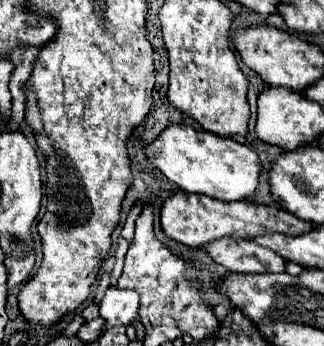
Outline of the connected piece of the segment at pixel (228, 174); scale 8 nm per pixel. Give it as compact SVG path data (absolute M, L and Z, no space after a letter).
M185 124L167 126L151 144L143 148L151 168L159 170L185 192L205 194L217 200L245 200L259 184L261 162L257 154L231 138L221 138Z

